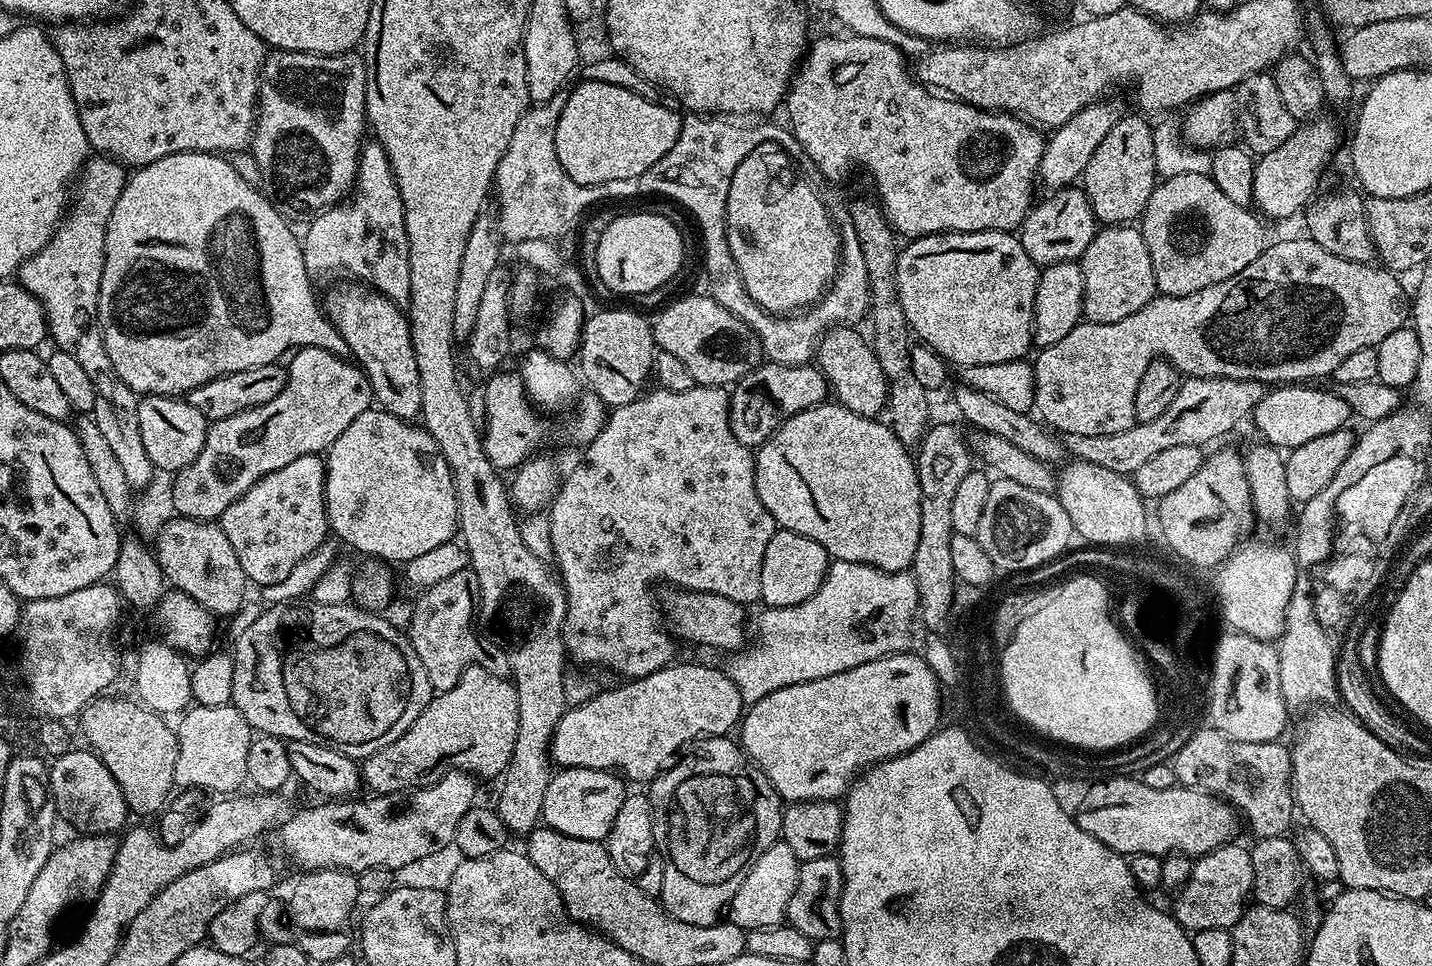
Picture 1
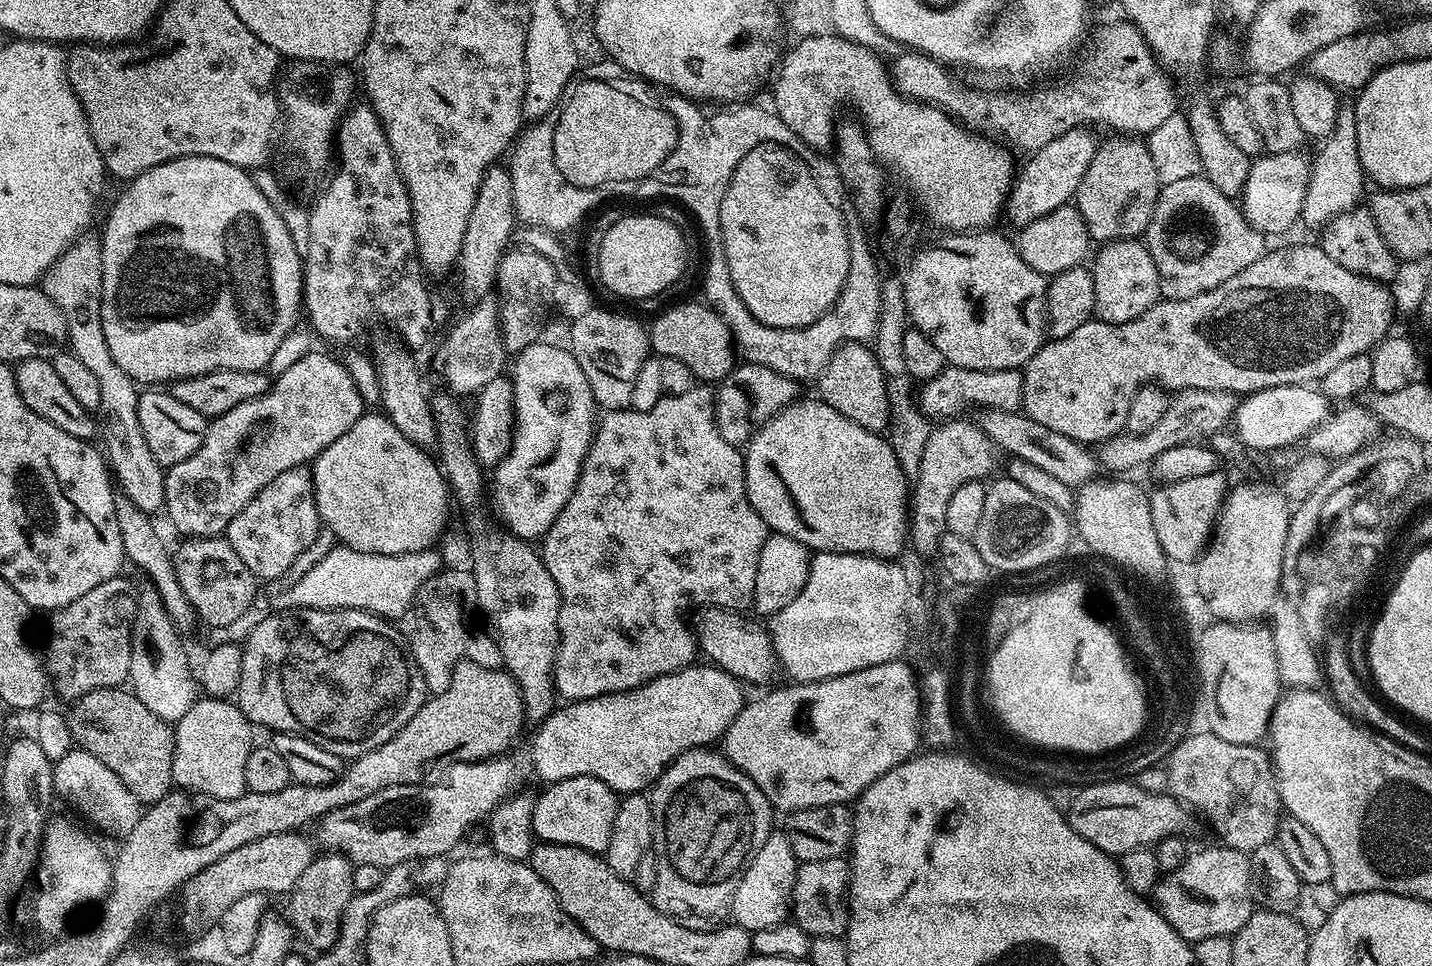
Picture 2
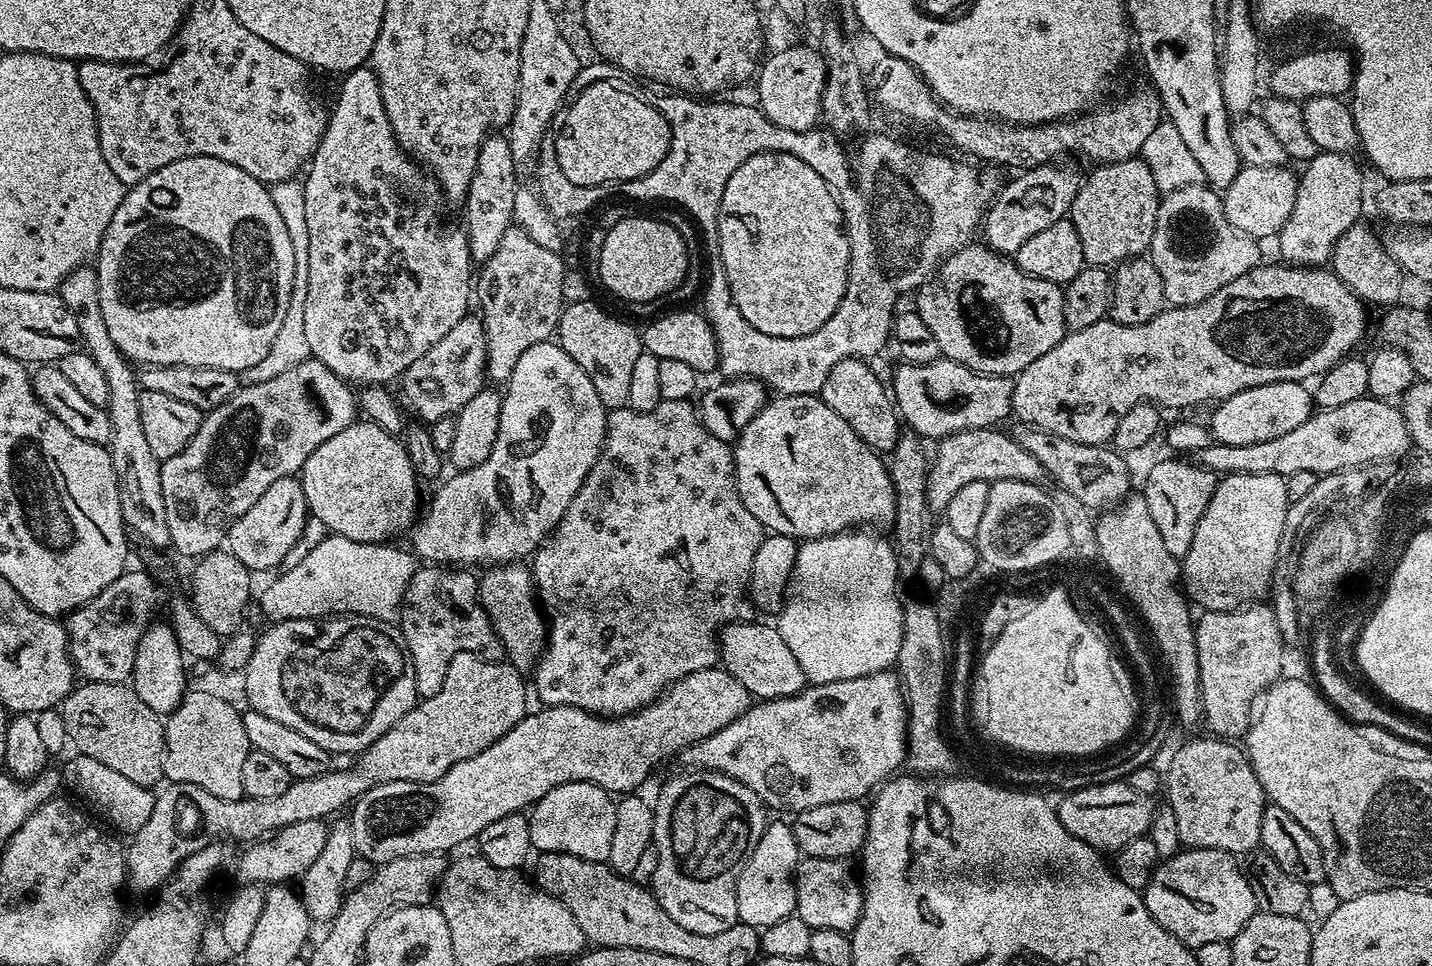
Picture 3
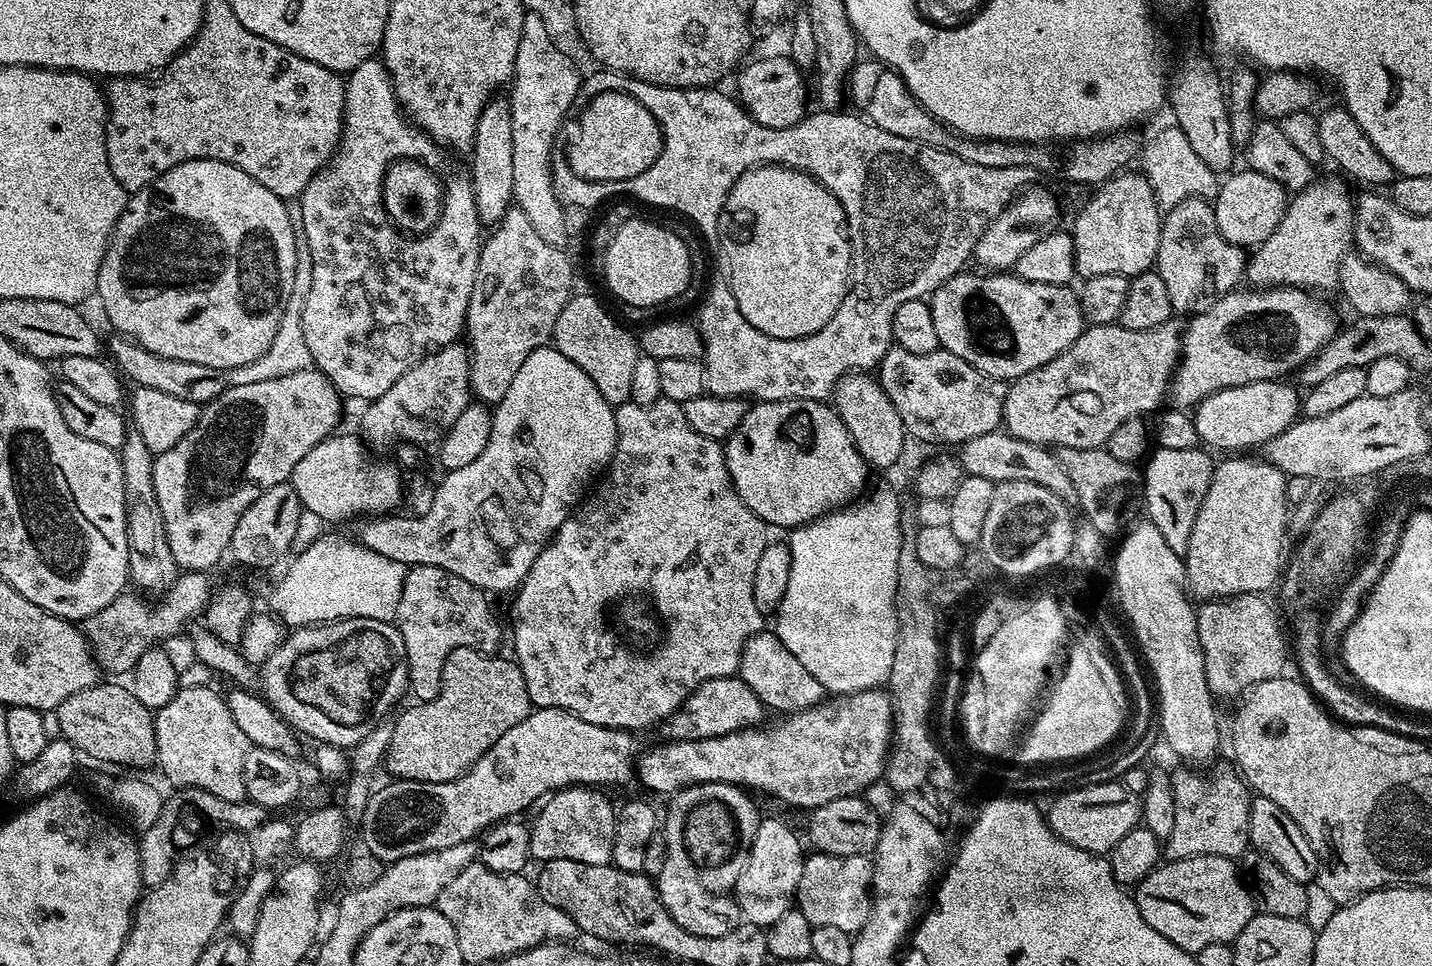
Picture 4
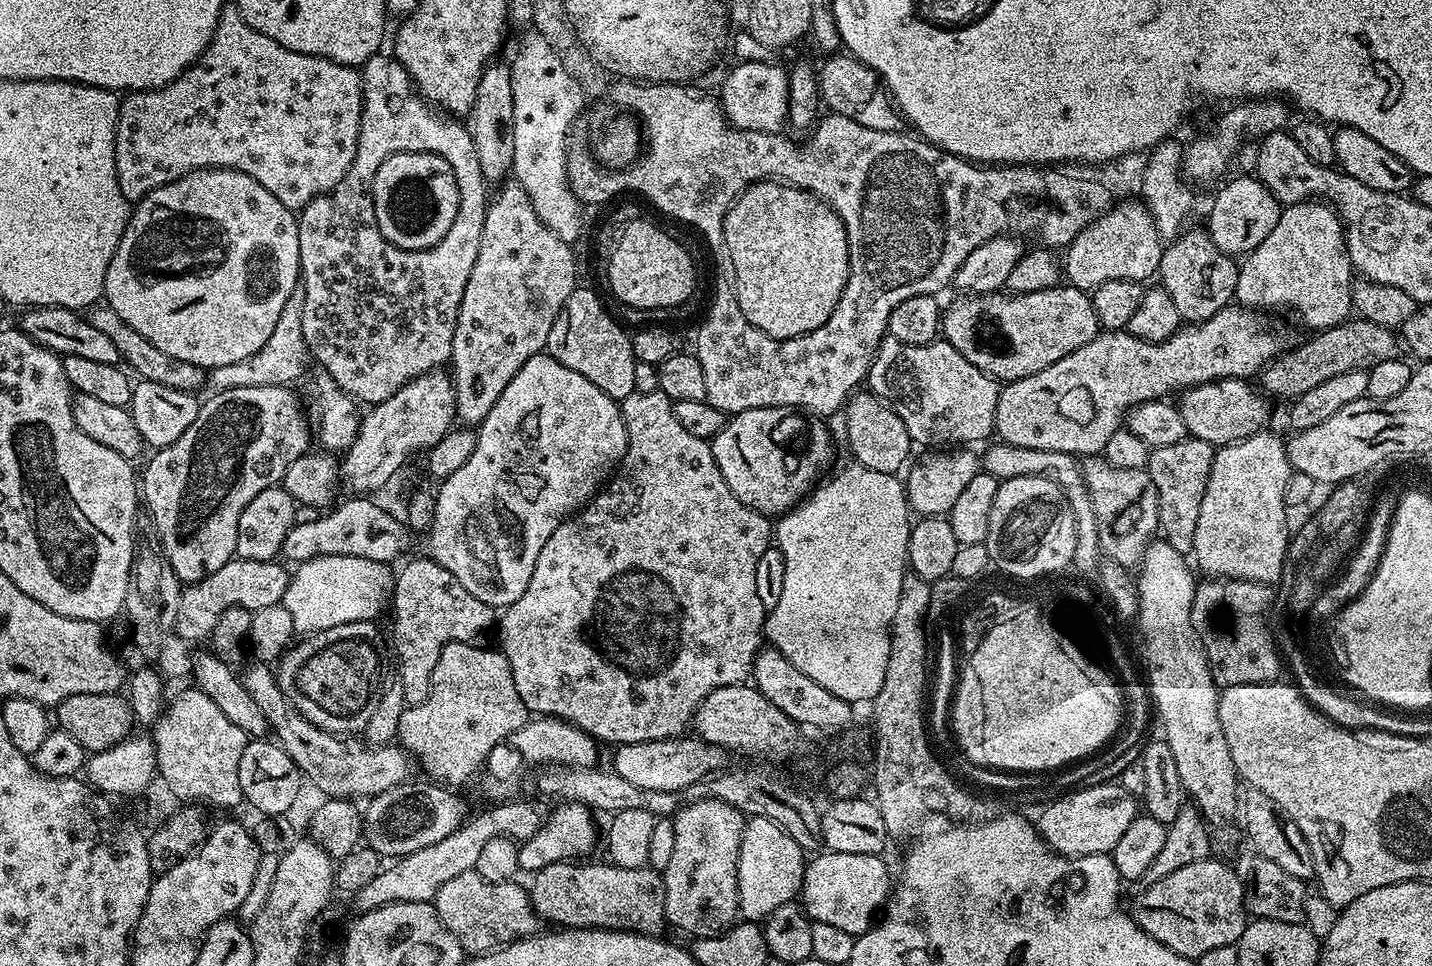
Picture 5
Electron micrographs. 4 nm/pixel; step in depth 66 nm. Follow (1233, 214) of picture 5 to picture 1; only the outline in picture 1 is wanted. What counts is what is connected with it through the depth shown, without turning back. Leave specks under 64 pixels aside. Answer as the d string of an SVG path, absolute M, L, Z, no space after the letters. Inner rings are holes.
M1313 118L1301 123L1290 134L1290 138L1278 146L1278 150L1263 153L1255 161L1252 169L1252 204L1269 221L1284 220L1296 211L1299 213L1317 195L1316 187L1340 144L1340 132L1335 122L1320 119Z

